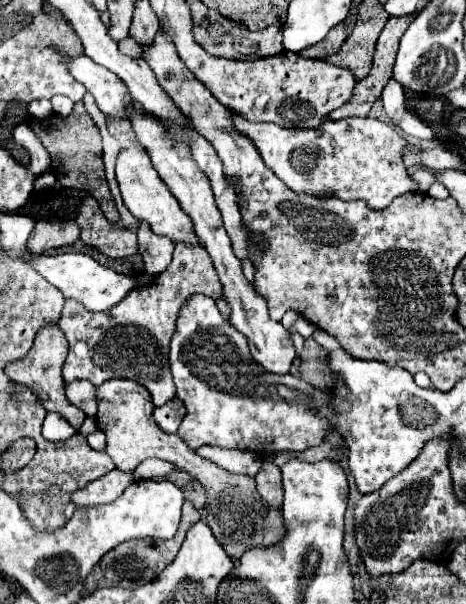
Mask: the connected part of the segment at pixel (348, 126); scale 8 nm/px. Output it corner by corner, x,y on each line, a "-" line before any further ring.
232,112
234,128
248,136
252,144
258,148
264,164
282,180
288,188
296,192
324,192
324,188
332,188
336,192
336,198
340,200
368,200
368,206
372,210
386,208
396,196
404,192
416,192
416,184
412,184
412,178
408,176
408,170
402,164
402,148
406,140
402,134
376,118
344,118
338,122
324,120
318,128
312,130
292,130
292,128
280,128
270,122
248,122
242,114

